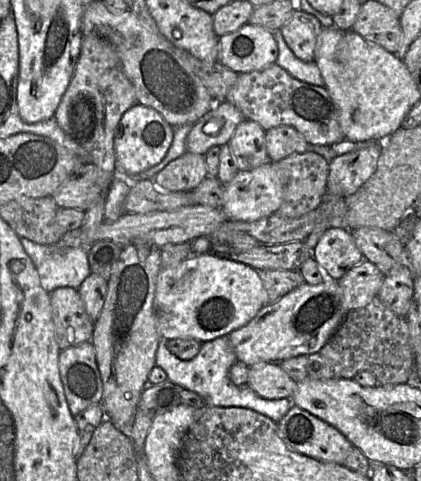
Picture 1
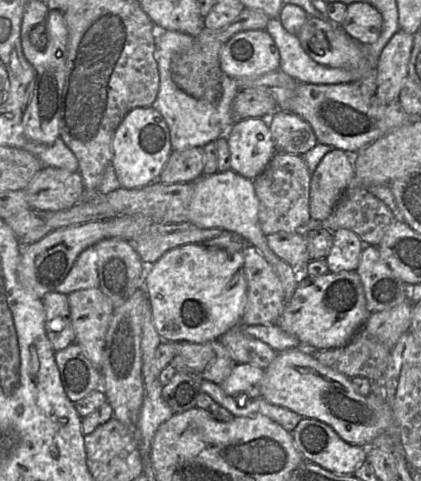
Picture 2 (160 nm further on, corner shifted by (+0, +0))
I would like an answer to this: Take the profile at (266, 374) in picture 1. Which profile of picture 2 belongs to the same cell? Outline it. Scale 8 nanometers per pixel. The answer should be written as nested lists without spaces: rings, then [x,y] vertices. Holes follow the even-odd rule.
[[[236,364],[220,387],[230,396],[237,393],[245,393],[251,399],[262,398],[261,380],[263,376],[264,370],[257,366]]]

